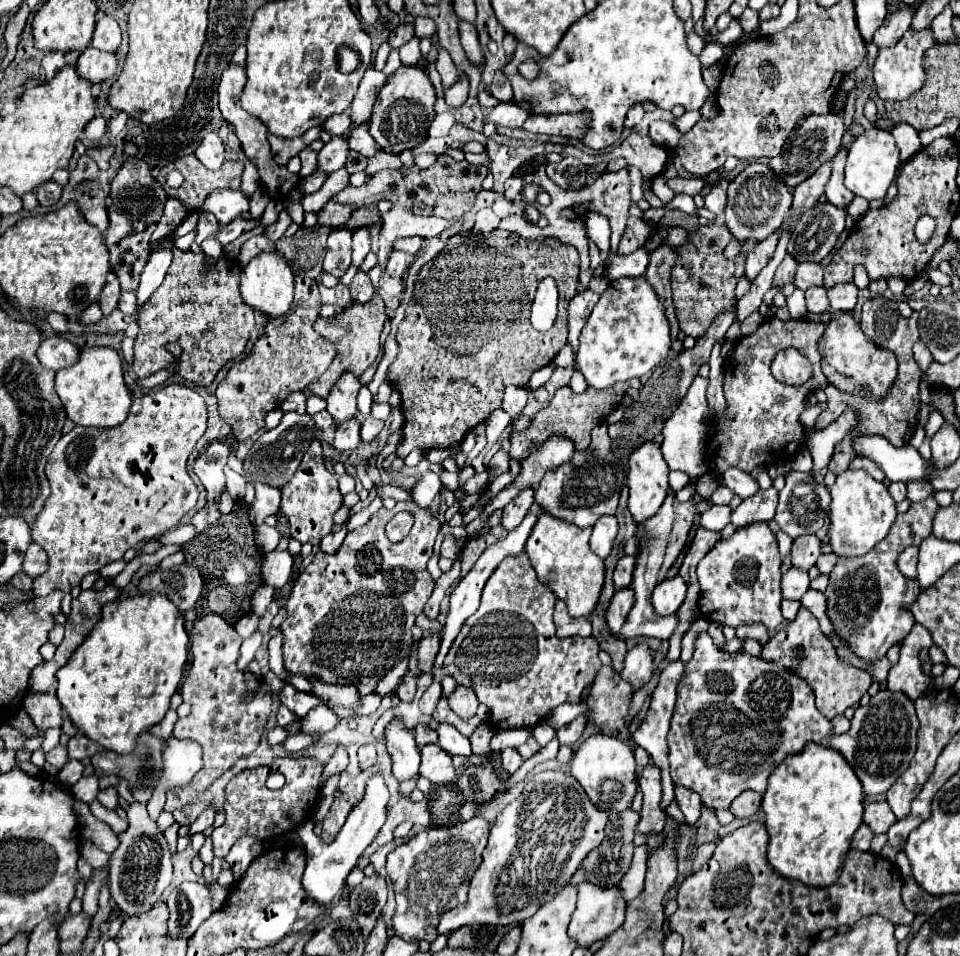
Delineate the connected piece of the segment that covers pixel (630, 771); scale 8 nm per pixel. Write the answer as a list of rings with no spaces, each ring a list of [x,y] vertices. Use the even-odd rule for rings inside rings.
[[[596,733],[588,737],[580,749],[574,753],[570,763],[572,777],[582,785],[586,795],[600,811],[606,811],[610,817],[620,815],[622,811],[630,809],[632,799],[638,791],[638,777],[636,777],[636,761],[634,751],[628,743],[618,741],[616,737],[606,737]]]

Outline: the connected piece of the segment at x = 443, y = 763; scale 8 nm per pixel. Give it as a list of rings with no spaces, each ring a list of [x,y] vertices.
[[[424,745],[422,747],[420,775],[426,777],[434,787],[450,787],[456,783],[452,759],[438,745]]]

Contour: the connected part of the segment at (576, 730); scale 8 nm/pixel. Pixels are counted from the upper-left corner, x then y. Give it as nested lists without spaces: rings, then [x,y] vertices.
[[[580,715],[574,721],[570,721],[568,725],[564,725],[562,729],[558,729],[556,739],[560,741],[560,745],[572,745],[572,743],[576,743],[580,739],[584,727],[586,727],[586,719]]]

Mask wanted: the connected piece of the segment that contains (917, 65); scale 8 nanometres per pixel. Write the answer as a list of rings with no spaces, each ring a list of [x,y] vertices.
[[[932,27],[926,29],[908,29],[896,45],[892,47],[880,47],[878,49],[878,59],[874,65],[874,85],[878,91],[878,97],[884,101],[904,101],[916,91],[922,89],[926,81],[926,69],[924,69],[924,53],[936,45]]]

